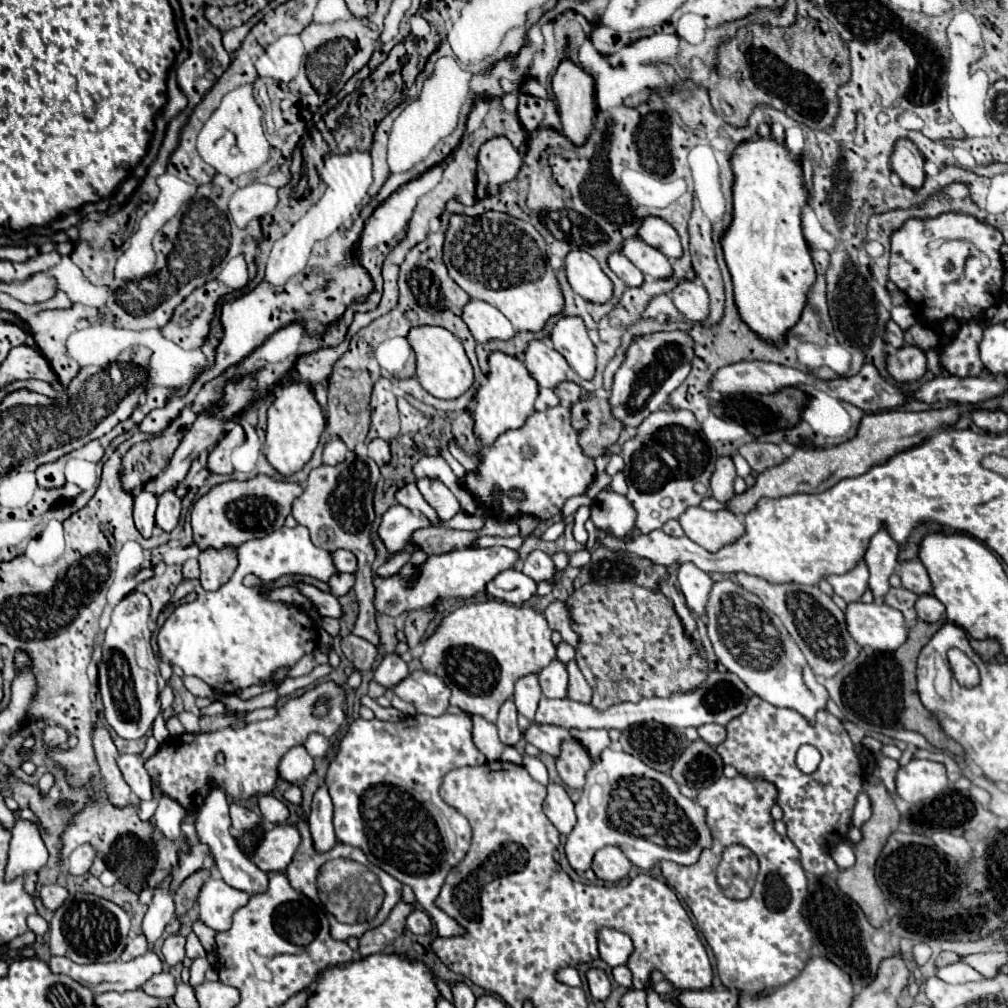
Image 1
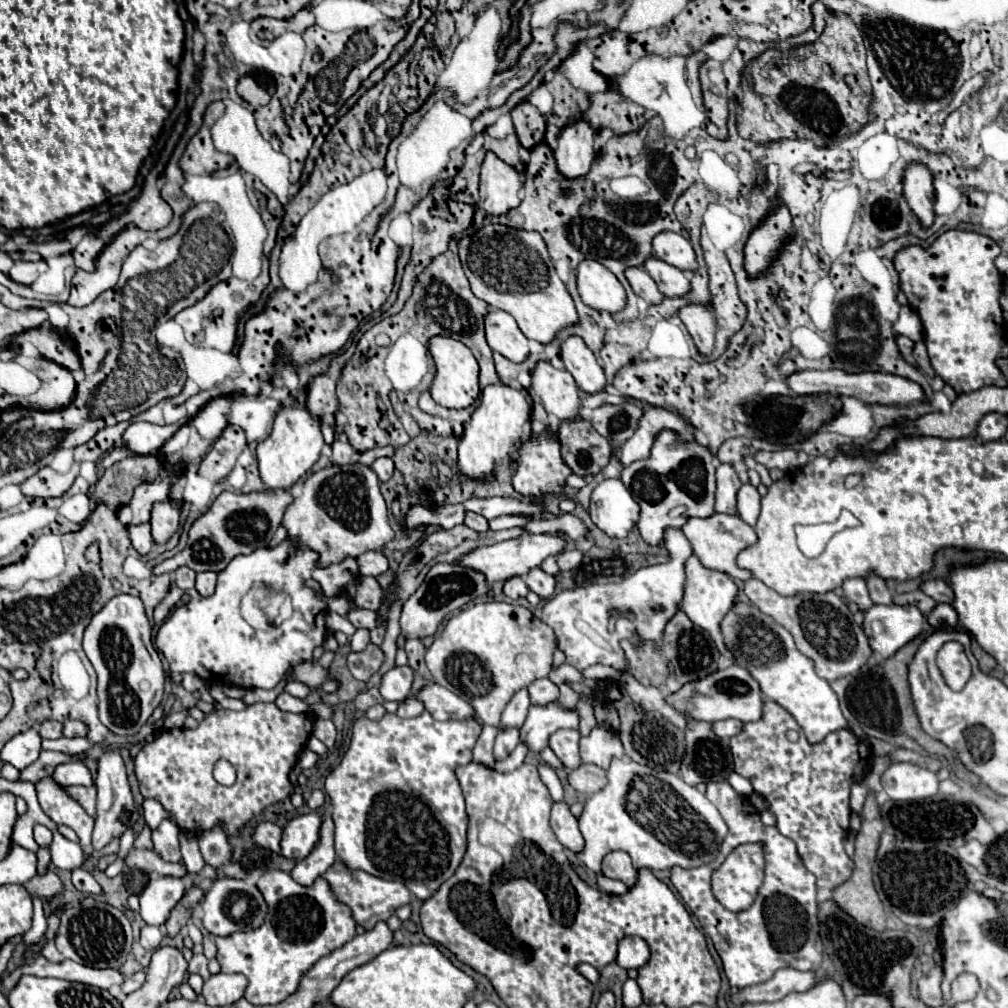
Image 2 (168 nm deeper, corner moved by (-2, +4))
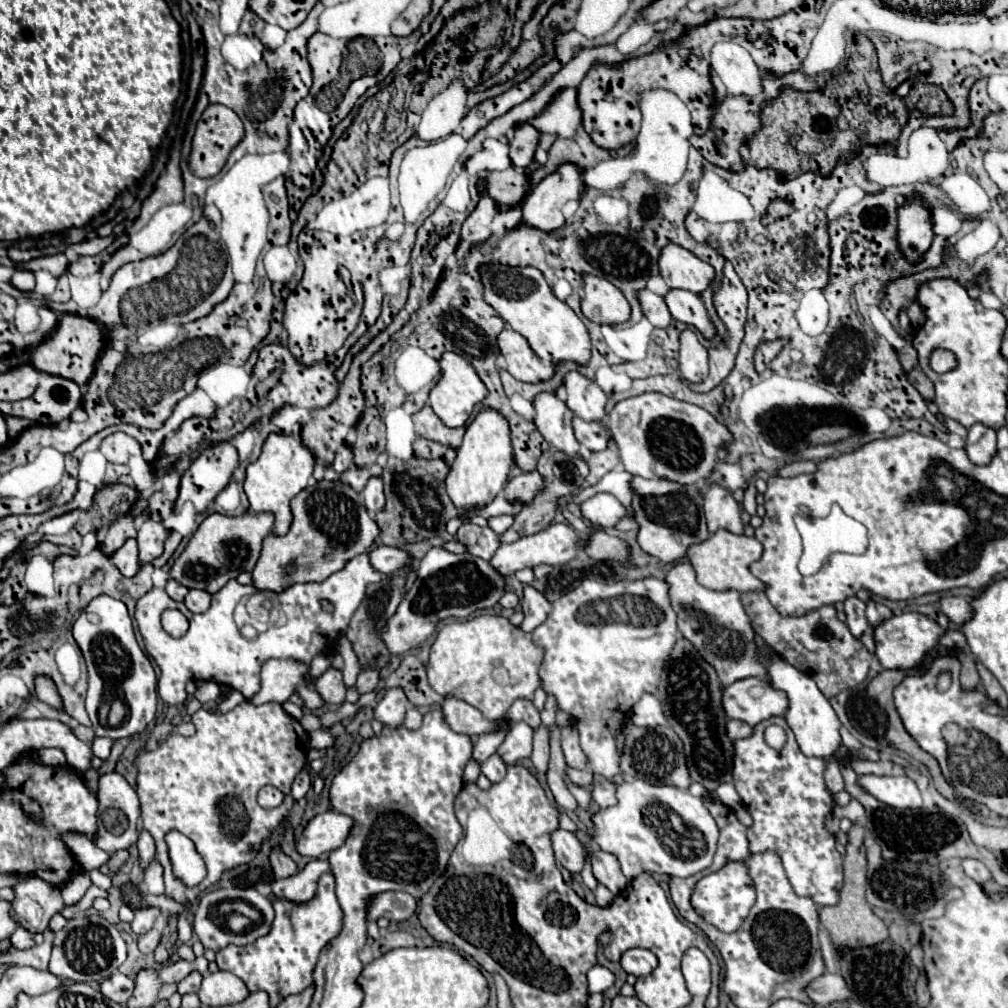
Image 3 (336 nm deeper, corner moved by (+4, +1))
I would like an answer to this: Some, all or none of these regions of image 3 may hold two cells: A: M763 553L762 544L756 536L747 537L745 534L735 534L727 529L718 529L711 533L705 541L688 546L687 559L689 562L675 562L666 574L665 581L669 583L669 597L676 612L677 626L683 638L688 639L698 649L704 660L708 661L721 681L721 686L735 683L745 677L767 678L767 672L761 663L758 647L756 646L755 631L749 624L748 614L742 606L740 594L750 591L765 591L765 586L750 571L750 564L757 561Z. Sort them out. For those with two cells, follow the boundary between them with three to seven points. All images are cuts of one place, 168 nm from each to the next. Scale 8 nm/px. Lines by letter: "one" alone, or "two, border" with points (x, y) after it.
A: two, border (689, 562), (696, 579), (703, 586), (714, 590), (732, 589), (741, 593)

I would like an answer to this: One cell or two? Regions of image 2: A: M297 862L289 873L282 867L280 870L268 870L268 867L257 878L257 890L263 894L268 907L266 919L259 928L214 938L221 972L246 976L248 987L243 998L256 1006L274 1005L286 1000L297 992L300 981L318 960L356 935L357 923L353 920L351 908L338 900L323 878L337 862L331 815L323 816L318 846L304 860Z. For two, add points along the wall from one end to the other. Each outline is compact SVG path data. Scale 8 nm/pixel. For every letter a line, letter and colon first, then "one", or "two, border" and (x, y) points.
A: two, border (289, 873), (293, 879), (307, 886), (312, 884), (319, 876), (322, 877)

